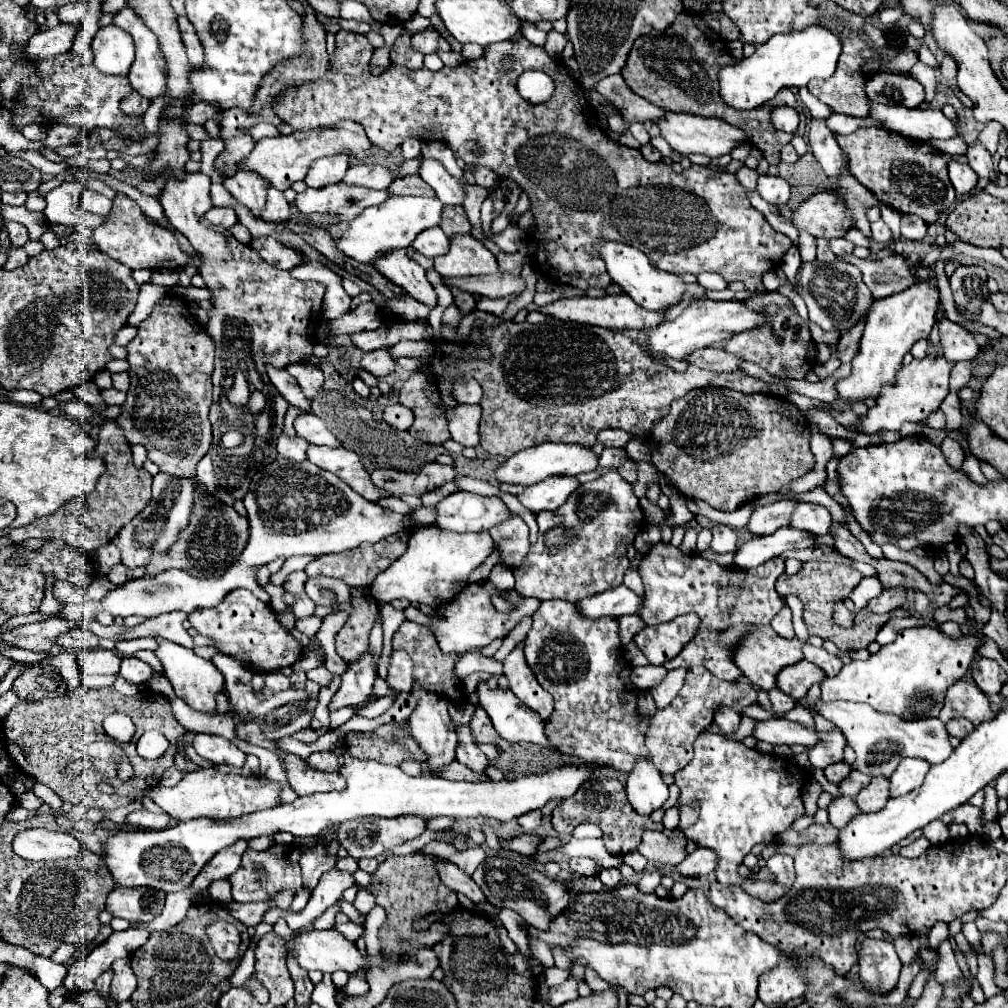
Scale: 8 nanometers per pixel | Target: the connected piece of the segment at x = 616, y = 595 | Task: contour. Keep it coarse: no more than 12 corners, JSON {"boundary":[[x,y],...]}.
{"boundary":[[624,585],[580,599],[588,621],[638,613],[642,599]]}

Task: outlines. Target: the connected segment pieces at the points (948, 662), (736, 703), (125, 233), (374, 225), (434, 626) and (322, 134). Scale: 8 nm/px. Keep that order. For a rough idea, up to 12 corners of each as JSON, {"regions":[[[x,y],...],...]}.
{"regions":[[[902,629],[820,683],[822,703],[938,717],[972,665],[974,631]],[[704,667],[686,675],[678,697],[650,719],[646,747],[662,775],[692,759],[694,739],[718,707],[756,703],[744,681]],[[116,193],[94,227],[102,253],[132,271],[200,269],[172,231]],[[390,197],[362,211],[338,249],[360,263],[438,227],[436,197]],[[470,583],[430,619],[406,619],[428,625],[442,651],[466,653],[506,637],[538,599],[510,591],[510,613],[494,611],[490,583]],[[362,125],[294,131],[256,141],[236,171],[286,191],[316,159],[372,149]]]}

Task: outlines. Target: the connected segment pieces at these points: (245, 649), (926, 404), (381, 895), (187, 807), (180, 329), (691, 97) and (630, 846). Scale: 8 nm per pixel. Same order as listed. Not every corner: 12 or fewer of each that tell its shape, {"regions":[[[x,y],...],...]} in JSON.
{"regions":[[[250,591],[188,615],[256,675],[302,659],[302,643]],[[938,321],[930,343],[936,357],[914,359],[898,371],[862,433],[900,431],[922,421],[948,395],[956,365],[942,353]],[[388,857],[370,889],[388,921],[386,957],[422,943],[414,921],[458,907],[432,859]],[[190,771],[156,787],[174,817],[230,819],[278,805],[264,777]],[[162,297],[126,345],[116,419],[160,471],[212,445],[214,341]],[[682,11],[634,41],[620,71],[634,93],[742,129],[770,165],[794,133],[772,125],[776,99],[738,111],[718,71],[726,41]],[[592,779],[552,813],[560,835],[596,823],[612,855],[638,849],[652,819],[618,779]]]}

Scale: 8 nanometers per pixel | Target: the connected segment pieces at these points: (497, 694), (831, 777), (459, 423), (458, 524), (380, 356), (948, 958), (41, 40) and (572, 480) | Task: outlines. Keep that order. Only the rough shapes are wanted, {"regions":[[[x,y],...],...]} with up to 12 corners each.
{"regions":[[[478,683],[480,705],[502,739],[556,747],[546,723],[512,691]],[[840,761],[826,767],[828,781],[844,781],[850,765]],[[480,405],[444,407],[450,435],[464,447],[480,443]],[[458,491],[436,505],[436,525],[486,531],[510,515],[498,497]],[[388,349],[366,353],[360,367],[382,379],[394,371]],[[950,941],[938,945],[936,981],[960,981],[960,971]],[[60,23],[28,41],[26,57],[44,61],[66,53],[76,25]],[[576,477],[528,485],[518,501],[532,513],[558,509],[580,483]]]}

